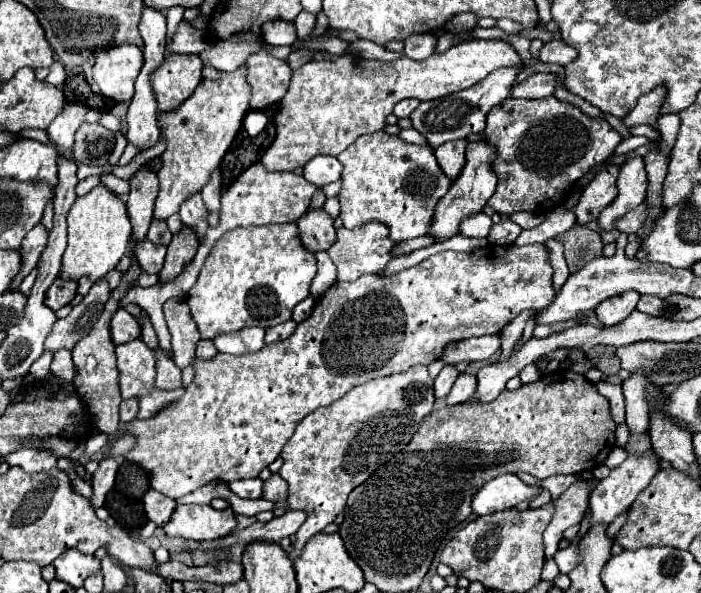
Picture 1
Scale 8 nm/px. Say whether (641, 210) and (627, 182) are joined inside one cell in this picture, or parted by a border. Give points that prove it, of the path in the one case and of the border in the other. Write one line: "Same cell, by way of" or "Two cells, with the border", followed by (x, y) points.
Two cells, with the border (614, 229), (614, 223), (621, 216), (630, 212), (633, 208), (637, 208), (639, 204), (644, 203)

